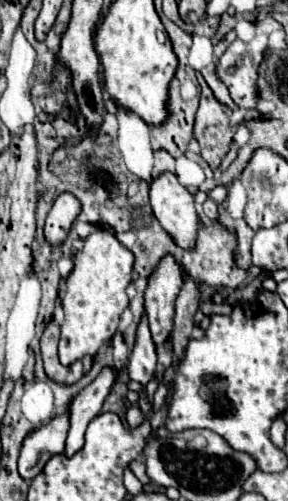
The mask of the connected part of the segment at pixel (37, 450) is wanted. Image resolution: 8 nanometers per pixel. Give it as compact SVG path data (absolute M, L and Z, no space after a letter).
M66 410L54 416L48 424L32 430L24 438L18 458L18 472L22 478L34 478L50 456L66 450L68 426L70 426L70 416Z

